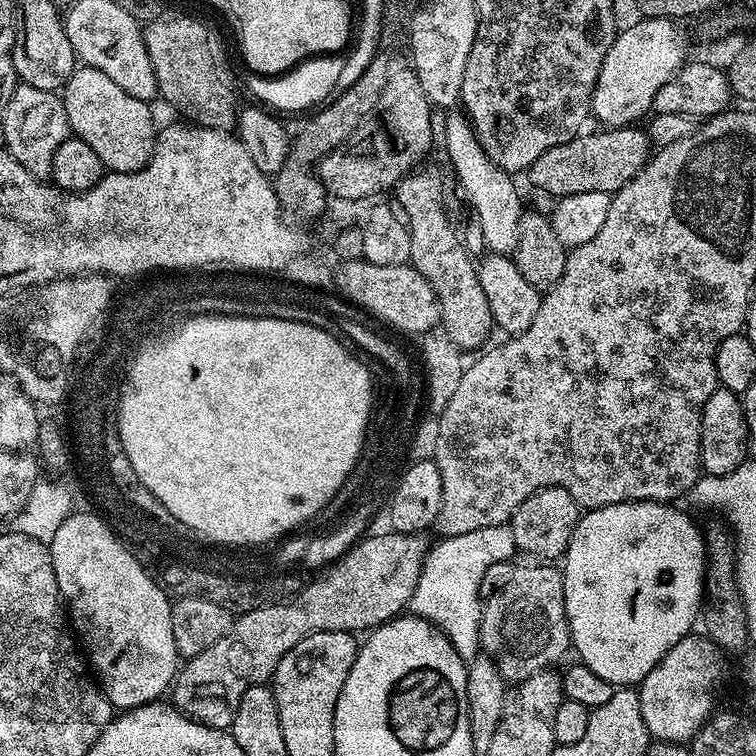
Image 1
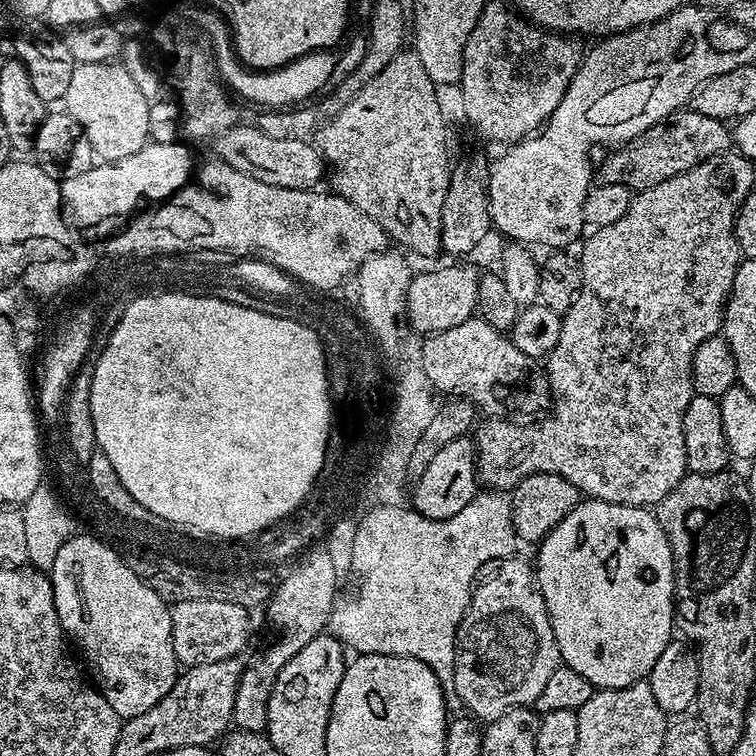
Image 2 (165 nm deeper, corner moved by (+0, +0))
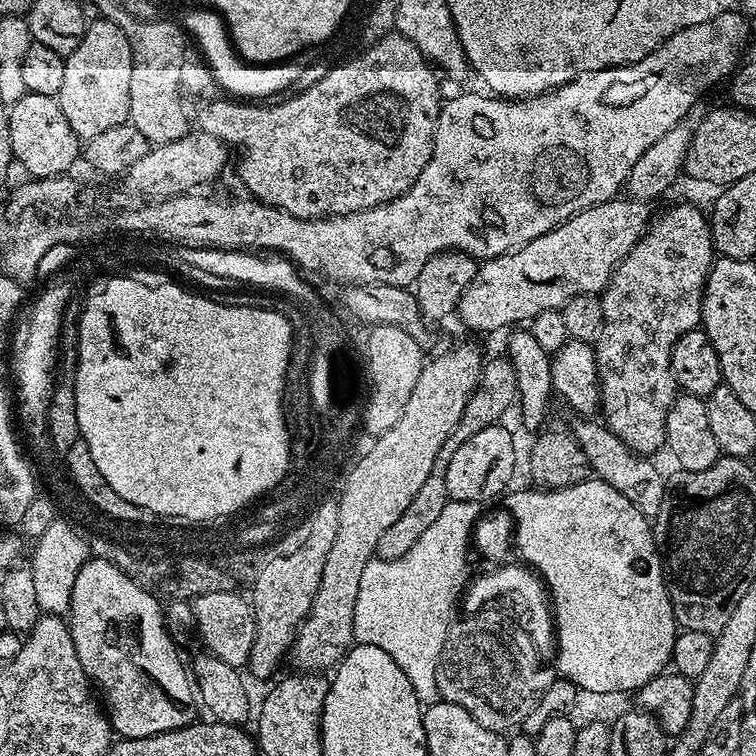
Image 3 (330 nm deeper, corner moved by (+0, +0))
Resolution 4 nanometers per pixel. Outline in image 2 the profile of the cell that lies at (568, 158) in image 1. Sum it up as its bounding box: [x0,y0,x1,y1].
[598,110,732,190]

